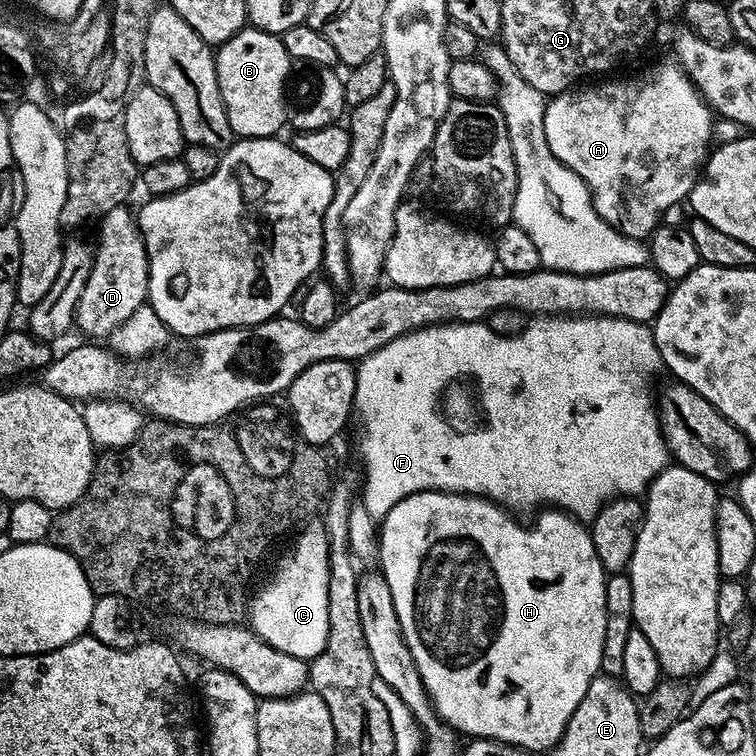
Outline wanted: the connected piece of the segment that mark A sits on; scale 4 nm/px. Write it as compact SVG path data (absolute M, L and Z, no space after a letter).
M675 62L656 64L649 72L644 72L641 76L634 77L633 80L608 80L605 84L592 84L589 88L584 87L573 87L571 90L562 92L559 96L553 96L547 101L546 114L544 115L546 142L550 142L550 150L554 154L554 158L558 158L567 168L574 170L574 174L578 174L578 178L582 178L582 182L592 194L592 209L609 226L621 232L623 236L628 236L631 240L647 241L661 223L667 207L680 204L696 184L696 178L706 159L706 153L713 143L714 113L709 108L708 103L701 98L700 91L690 82L688 75Z

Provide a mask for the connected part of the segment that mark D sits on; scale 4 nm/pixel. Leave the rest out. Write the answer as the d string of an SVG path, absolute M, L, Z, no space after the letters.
M121 206L110 210L102 217L99 224L100 241L95 241L94 244L90 278L82 286L82 298L76 304L75 327L81 328L88 335L85 337L88 338L111 337L115 328L122 326L122 322L126 322L126 318L130 318L130 314L134 314L134 310L145 307L148 299L148 255L140 227L136 225L133 209Z

